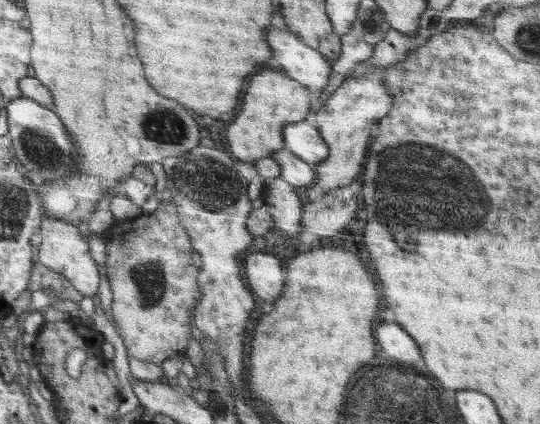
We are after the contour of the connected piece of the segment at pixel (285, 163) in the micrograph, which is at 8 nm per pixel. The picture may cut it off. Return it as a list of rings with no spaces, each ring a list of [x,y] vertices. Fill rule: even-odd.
[[[283,148],[275,152],[272,159],[280,166],[278,176],[293,188],[308,187],[316,181],[316,167],[294,156],[290,150]]]

